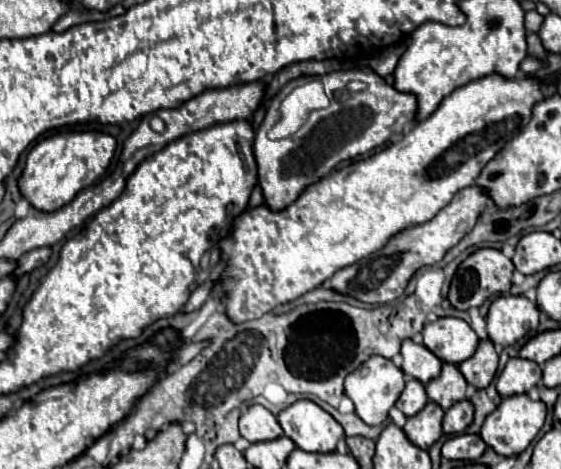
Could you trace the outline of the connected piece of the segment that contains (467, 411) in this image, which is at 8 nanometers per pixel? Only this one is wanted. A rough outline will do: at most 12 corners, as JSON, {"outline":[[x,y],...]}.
{"outline":[[460,401],[444,413],[442,433],[460,435],[472,423],[474,407]]}

